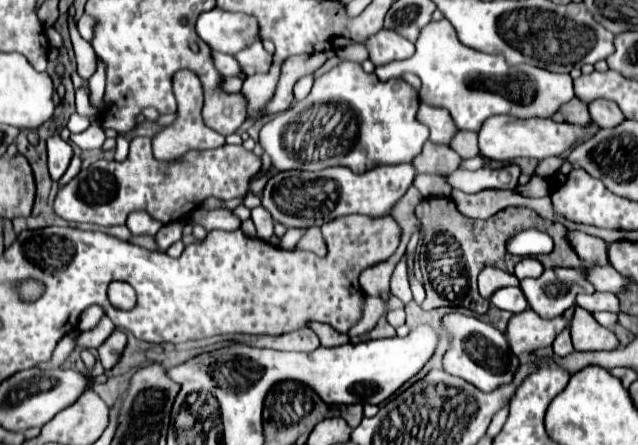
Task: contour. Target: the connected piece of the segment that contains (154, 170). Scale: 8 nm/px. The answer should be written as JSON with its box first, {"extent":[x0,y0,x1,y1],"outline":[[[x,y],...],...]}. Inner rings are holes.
{"extent":[54,138,262,226],"outline":[[[134,138],[130,142],[130,154],[124,162],[108,162],[108,160],[96,160],[88,168],[82,168],[76,178],[72,178],[66,186],[62,186],[54,200],[54,212],[68,220],[68,222],[94,222],[100,226],[114,226],[124,224],[126,216],[134,210],[148,210],[150,216],[162,224],[174,222],[174,220],[186,220],[206,198],[214,196],[220,200],[232,200],[232,198],[246,198],[250,178],[262,170],[262,160],[254,152],[248,152],[244,146],[230,146],[224,144],[214,150],[194,150],[186,156],[182,156],[178,162],[158,162],[152,156],[152,144],[150,138]]]}

